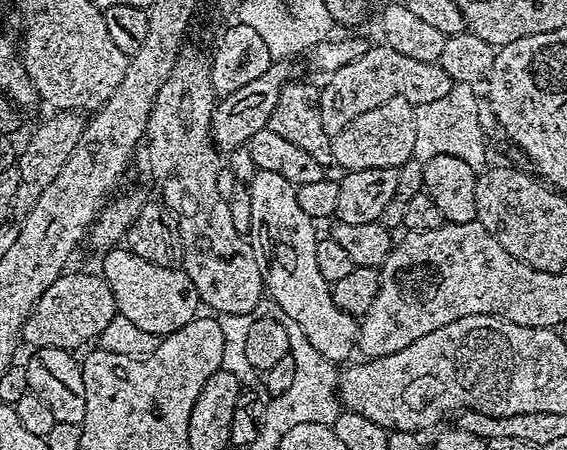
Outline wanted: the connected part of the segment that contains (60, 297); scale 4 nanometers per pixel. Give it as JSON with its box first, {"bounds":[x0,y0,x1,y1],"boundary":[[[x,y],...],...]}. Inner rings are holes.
{"bounds":[20,270,118,350],"boundary":[[[67,270],[62,273],[48,290],[44,290],[39,300],[37,312],[28,314],[22,327],[20,337],[23,345],[31,344],[31,349],[39,348],[69,348],[78,350],[81,344],[97,341],[98,335],[118,315],[116,298],[112,298],[112,290],[108,282],[101,275],[90,272],[73,272]]]}

